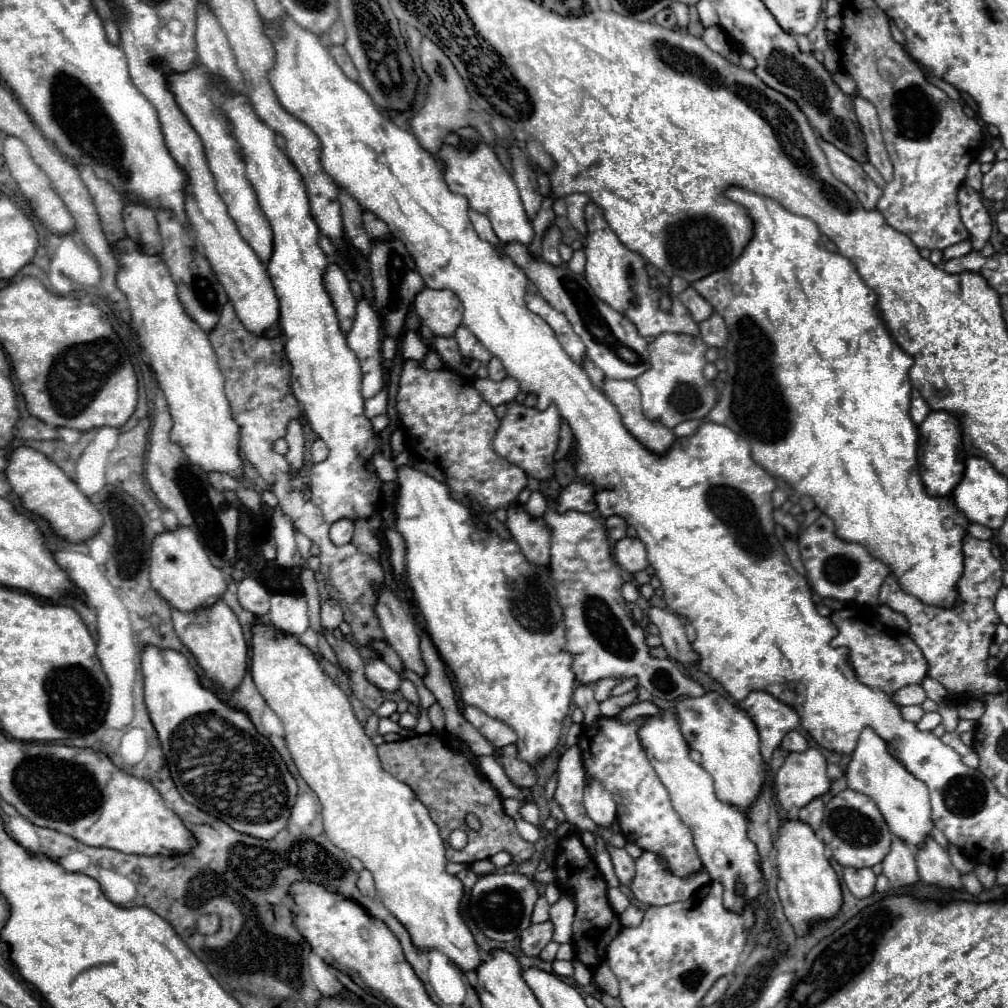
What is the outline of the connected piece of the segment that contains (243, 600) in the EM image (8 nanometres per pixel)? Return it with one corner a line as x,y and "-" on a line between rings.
252,577
238,583
238,601
254,617
266,617
270,609
270,593

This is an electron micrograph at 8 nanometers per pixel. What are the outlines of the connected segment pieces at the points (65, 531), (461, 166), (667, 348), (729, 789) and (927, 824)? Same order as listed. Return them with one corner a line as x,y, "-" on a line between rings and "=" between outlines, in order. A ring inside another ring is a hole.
30,447
16,449
8,459
6,477
14,493
20,497
24,509
46,519
58,537
70,543
84,543
102,529
102,513
90,503
90,499
56,463
46,459
46,455
=
480,143
476,147
476,151
470,151
464,145
460,149
444,145
438,151
438,157
444,161
444,179
450,187
450,191
464,195
474,211
486,215
492,223
494,233
498,235
498,239
504,245
508,245
508,243
528,245
532,241
532,237
534,237
532,223
530,223
530,219
526,219
526,211
522,207
518,187
512,181
512,175
498,161
492,147
=
662,333
650,345
650,369
642,373
634,383
642,393
642,409
648,419
660,421
672,429
688,419
702,419
716,403
714,385
704,379
702,369
706,365
708,345
700,337
682,333
=
718,693
680,699
676,703
676,719
688,741
688,747
700,751
702,767
714,779
716,797
722,803
734,805
746,813
768,781
766,765
758,747
758,731
752,719
746,715
746,711
738,709
=
870,727
862,731
860,741
856,751
852,753
852,761
846,769
846,779
848,787
852,791
868,795
884,815
890,831
894,837
902,839
904,843
912,847
922,847
926,837
930,835
934,823
930,817
930,797
928,797
928,787
910,775
890,753
888,753
888,743
880,739

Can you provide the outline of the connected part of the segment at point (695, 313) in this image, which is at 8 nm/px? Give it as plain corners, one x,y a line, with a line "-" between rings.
688,287
684,293
678,295
678,299
684,303
684,307
690,311
690,315
694,317
696,323
702,323
702,319
708,319
712,315
712,305
700,297
692,287

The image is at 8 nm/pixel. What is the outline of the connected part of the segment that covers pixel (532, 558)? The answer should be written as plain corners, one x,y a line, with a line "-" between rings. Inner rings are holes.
510,505
506,525
530,563
540,567
550,565
550,531
542,519
532,519
520,505

